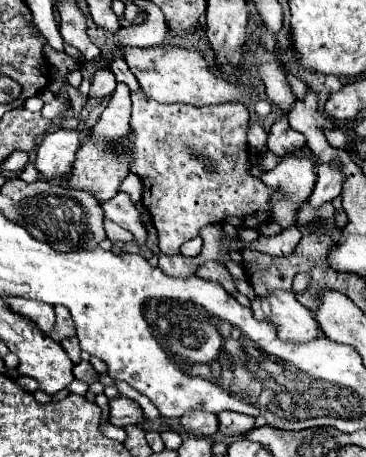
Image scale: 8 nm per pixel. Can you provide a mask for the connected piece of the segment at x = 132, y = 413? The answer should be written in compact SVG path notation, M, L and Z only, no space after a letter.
M118 396L114 400L110 400L110 422L114 426L128 426L128 424L140 424L144 420L144 414L142 414L142 408L126 398L126 396Z

